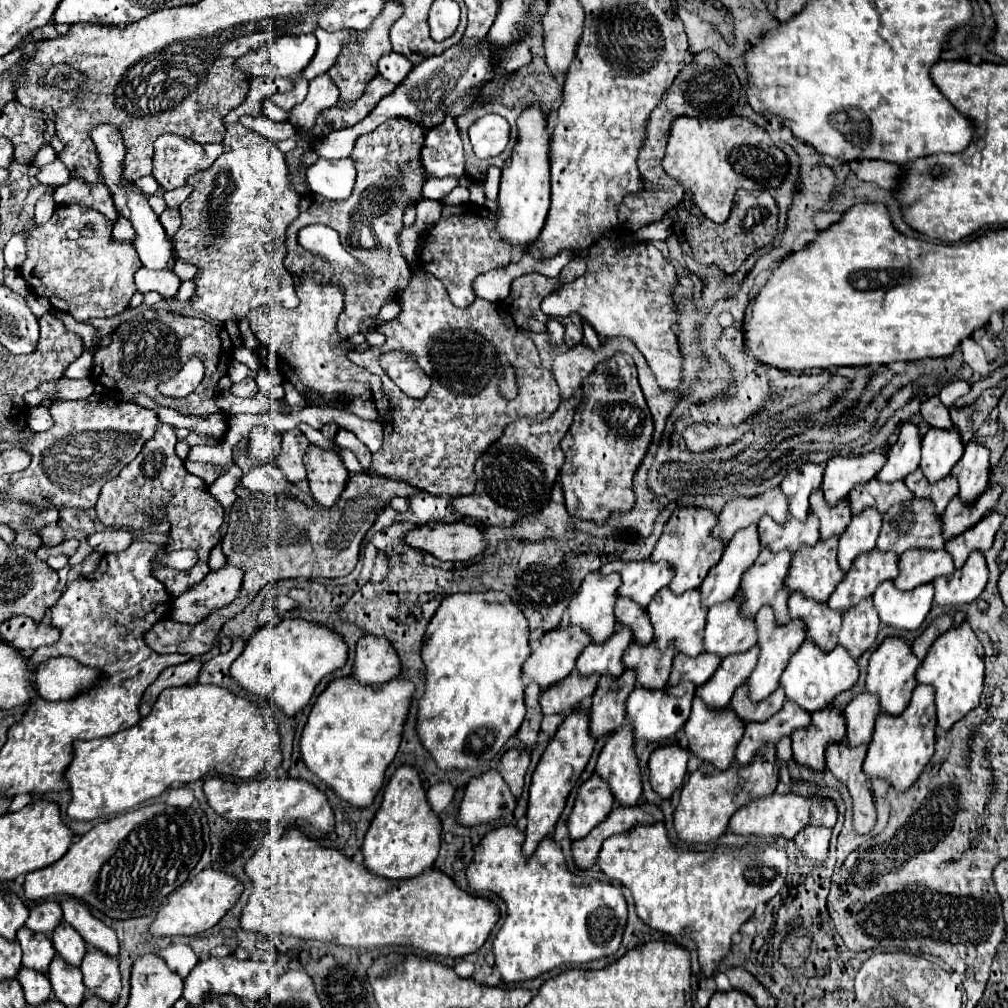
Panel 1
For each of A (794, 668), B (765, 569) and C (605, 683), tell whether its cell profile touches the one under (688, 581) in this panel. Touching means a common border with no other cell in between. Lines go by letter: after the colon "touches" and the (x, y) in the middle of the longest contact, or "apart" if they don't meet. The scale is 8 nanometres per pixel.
A: apart
B: apart
C: apart

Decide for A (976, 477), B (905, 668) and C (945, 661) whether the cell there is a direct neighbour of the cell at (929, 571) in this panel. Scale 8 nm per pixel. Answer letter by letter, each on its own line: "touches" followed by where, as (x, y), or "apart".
A: apart
B: apart
C: apart

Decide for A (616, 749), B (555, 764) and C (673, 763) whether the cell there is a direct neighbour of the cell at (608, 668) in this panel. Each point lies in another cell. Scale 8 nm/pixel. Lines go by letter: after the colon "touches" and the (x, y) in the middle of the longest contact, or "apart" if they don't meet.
A: apart
B: apart
C: apart

